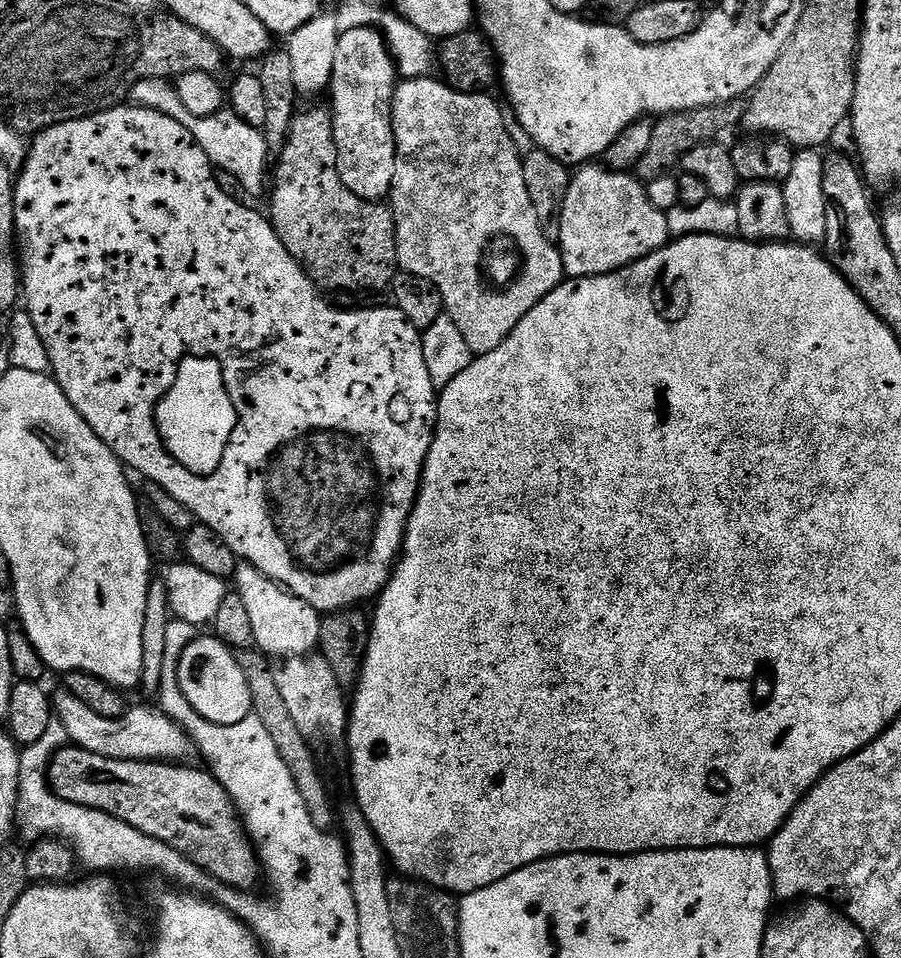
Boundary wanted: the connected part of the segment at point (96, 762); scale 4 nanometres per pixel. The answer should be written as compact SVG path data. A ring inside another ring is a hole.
M65 746L54 754L48 767L48 785L62 798L71 804L102 810L123 824L134 826L147 836L153 836L166 846L178 850L194 862L207 876L218 884L237 890L255 889L255 884L262 880L260 857L248 839L248 833L237 813L236 803L226 794L222 782L218 782L211 772L200 768L184 768L180 762L157 762L155 760L115 760L102 758L102 754L90 754L90 750Z

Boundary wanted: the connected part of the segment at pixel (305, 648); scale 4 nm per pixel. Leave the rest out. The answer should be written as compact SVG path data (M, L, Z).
M237 563L234 592L246 605L250 626L254 629L254 644L269 658L304 658L317 651L320 643L321 613L293 592L270 579L252 564Z

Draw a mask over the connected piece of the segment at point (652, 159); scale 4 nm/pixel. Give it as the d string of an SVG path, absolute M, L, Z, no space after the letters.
M743 99L725 100L723 104L711 104L705 108L695 108L689 112L670 112L667 116L659 117L653 123L654 138L650 138L650 146L646 150L642 162L634 169L635 175L641 181L647 182L667 176L673 171L672 167L679 165L694 146L710 144L721 139L723 132L731 128L740 128L746 104Z

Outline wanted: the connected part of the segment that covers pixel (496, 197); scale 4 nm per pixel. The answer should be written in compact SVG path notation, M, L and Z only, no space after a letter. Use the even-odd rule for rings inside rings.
M423 78L423 79L416 79L416 80L406 80L406 79L401 79L401 80L400 80L400 81L399 81L399 83L397 83L397 86L396 86L396 93L395 93L395 94L394 94L394 96L393 96L393 98L392 98L392 133L393 133L393 134L394 134L394 142L395 142L395 143L396 143L396 169L395 169L395 170L394 170L394 182L393 182L393 183L392 183L392 190L391 190L391 193L390 193L390 207L391 207L391 209L392 209L392 213L393 213L393 214L394 214L394 222L395 222L395 223L396 223L396 249L397 249L397 250L398 250L398 264L399 264L399 267L400 267L400 268L401 268L401 269L403 269L403 271L405 271L405 272L409 272L409 273L410 273L410 274L418 274L418 275L419 275L419 276L421 276L421 277L422 277L422 278L426 278L426 282L434 282L434 286L435 286L435 287L436 287L436 289L437 289L437 290L438 290L438 292L439 292L439 293L440 293L440 295L441 295L441 296L442 296L442 302L443 302L443 303L444 303L444 310L445 310L445 313L446 313L446 315L448 315L448 316L449 316L449 317L450 317L450 319L451 319L451 320L452 320L452 321L453 321L453 322L454 322L454 326L458 326L458 330L462 330L462 338L466 338L466 346L470 346L470 350L471 350L471 351L472 351L472 352L473 352L473 354L475 354L475 355L476 355L476 356L481 356L481 355L482 355L482 354L486 354L486 353L487 353L487 352L489 352L489 351L490 351L490 350L498 350L498 346L502 346L502 342L503 342L503 341L504 341L504 340L505 340L505 338L506 338L506 337L507 337L507 336L508 336L508 335L510 335L510 333L511 333L511 332L512 332L512 331L513 331L513 330L514 330L514 326L518 326L518 322L522 322L522 318L526 318L526 314L530 314L530 310L534 310L534 306L538 306L538 302L542 302L542 298L546 298L546 294L550 294L550 293L551 293L551 292L552 292L552 291L554 291L554 290L555 290L555 289L556 289L556 287L557 287L557 286L559 286L559 284L562 284L562 283L564 283L564 281L565 281L565 279L566 279L566 277L565 277L565 275L564 275L564 263L563 263L563 262L562 262L562 254L561 254L561 253L560 253L560 250L559 250L559 247L557 247L557 245L556 245L556 244L555 244L555 243L554 243L554 241L553 241L553 240L551 240L551 239L550 239L550 238L546 238L546 237L545 237L545 236L544 236L544 231L543 231L543 230L542 230L542 226L541 226L541 225L540 225L540 223L539 223L539 222L538 222L538 214L537 214L537 213L536 213L536 211L535 211L535 210L534 210L534 202L530 202L530 190L526 190L526 174L525 174L525 173L524 173L524 162L523 162L523 159L522 159L522 157L521 157L521 156L520 156L520 154L519 154L519 152L518 152L518 150L517 150L517 149L516 149L516 147L515 147L515 146L514 146L514 142L513 142L513 141L512 141L512 136L511 136L511 134L509 134L509 133L508 133L508 120L507 120L507 119L506 119L506 116L503 116L503 114L502 114L502 113L500 113L500 108L499 108L499 106L498 106L498 105L496 105L496 104L495 104L495 102L494 102L494 101L492 101L492 100L491 100L491 99L492 99L492 98L493 98L493 97L492 97L492 96L491 96L491 95L488 95L488 94L481 94L481 93L478 93L478 92L459 92L459 91L458 91L458 90L454 90L454 89L453 89L453 88L450 88L450 87L448 87L448 85L447 85L447 83L445 83L445 81L444 81L444 80L443 80L443 79L440 79L440 78L437 78L437 80L432 80L432 79L433 79L433 78ZM499 236L505 236L505 238L506 238L506 239L508 239L508 240L513 240L513 242L514 242L514 243L516 243L516 246L514 246L514 248L515 248L515 251L516 251L516 252L517 252L517 253L518 253L518 256L519 256L519 259L520 259L520 260L521 260L521 261L522 261L522 263L521 263L521 264L520 264L520 265L519 265L519 268L518 268L518 271L517 271L517 274L516 274L516 279L515 279L515 281L514 281L514 282L513 282L513 283L511 283L511 284L509 284L509 285L507 285L507 287L505 287L505 288L504 288L504 289L503 289L503 290L493 290L493 289L492 289L492 288L491 288L491 287L489 287L489 285L488 285L488 284L487 284L487 283L486 283L486 268L485 268L485 264L486 264L486 253L487 253L487 252L488 252L488 251L489 251L489 248L488 248L488 243L490 243L490 242L491 242L491 240L496 240L496 239L498 239L498 238L499 238Z

